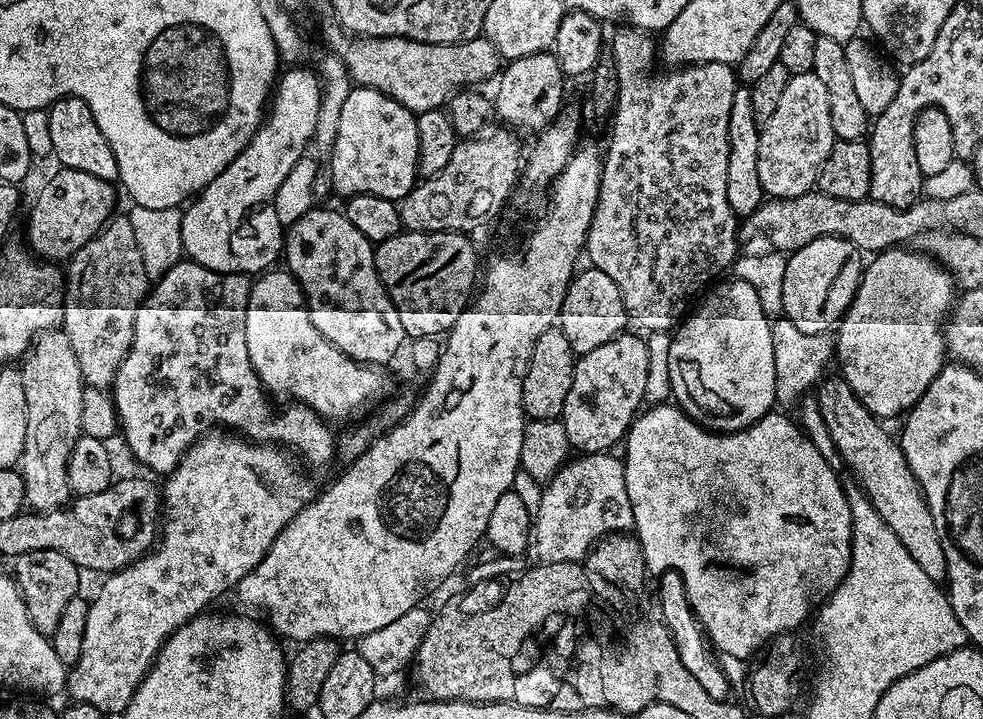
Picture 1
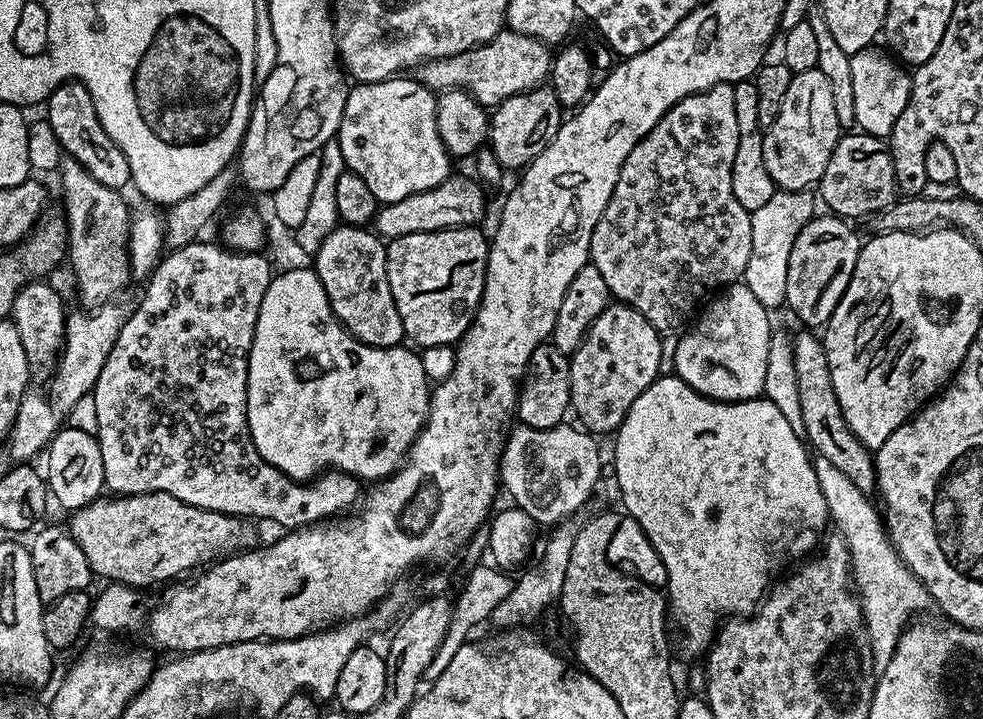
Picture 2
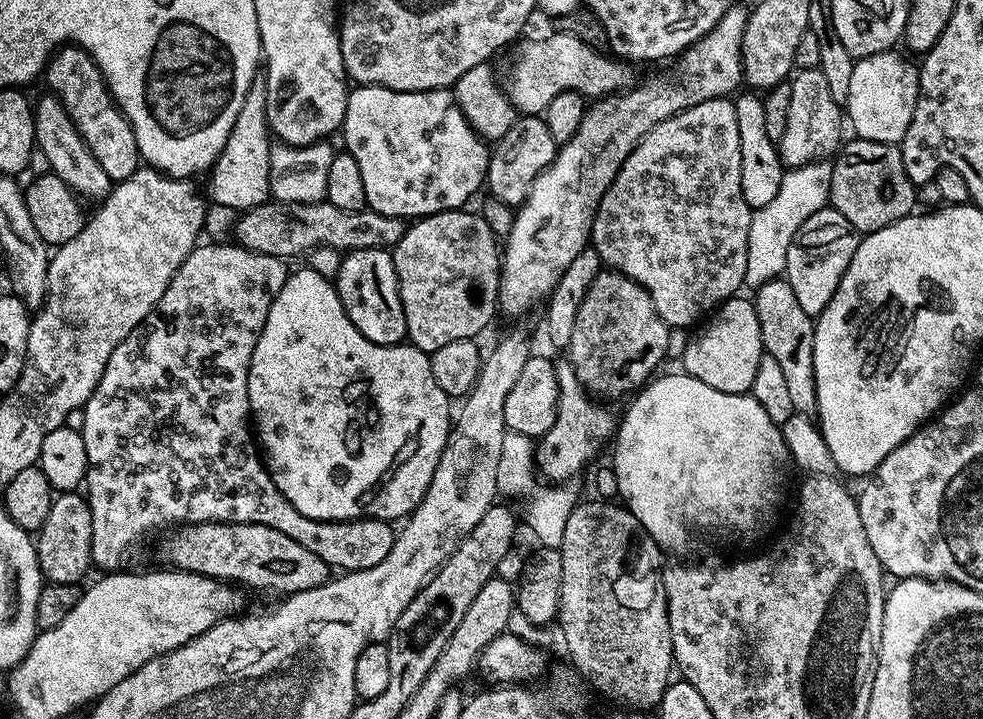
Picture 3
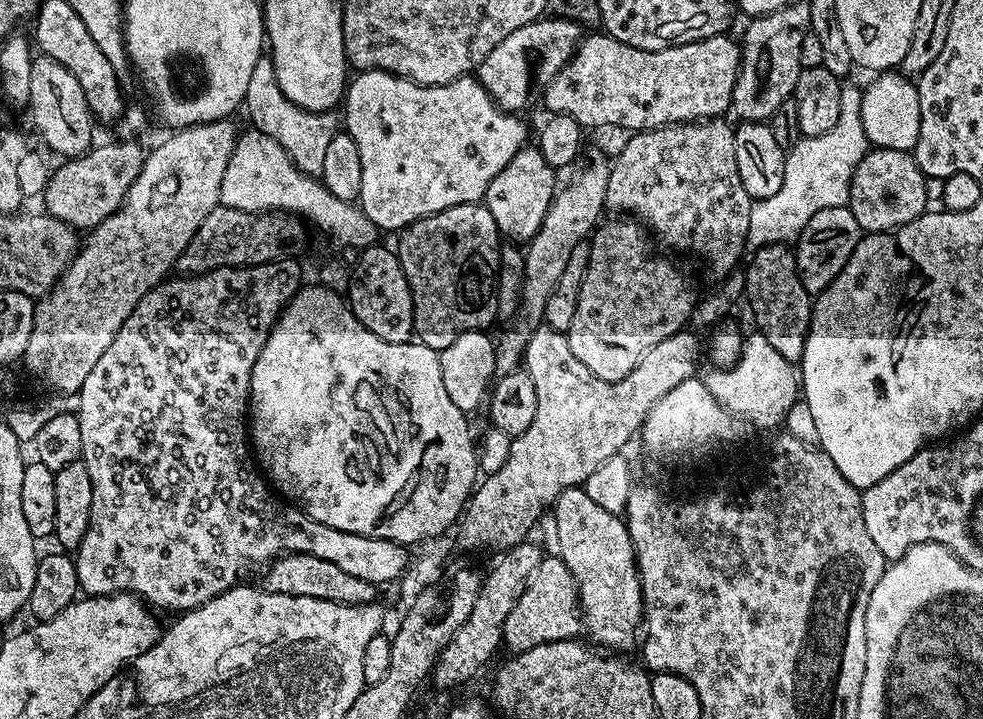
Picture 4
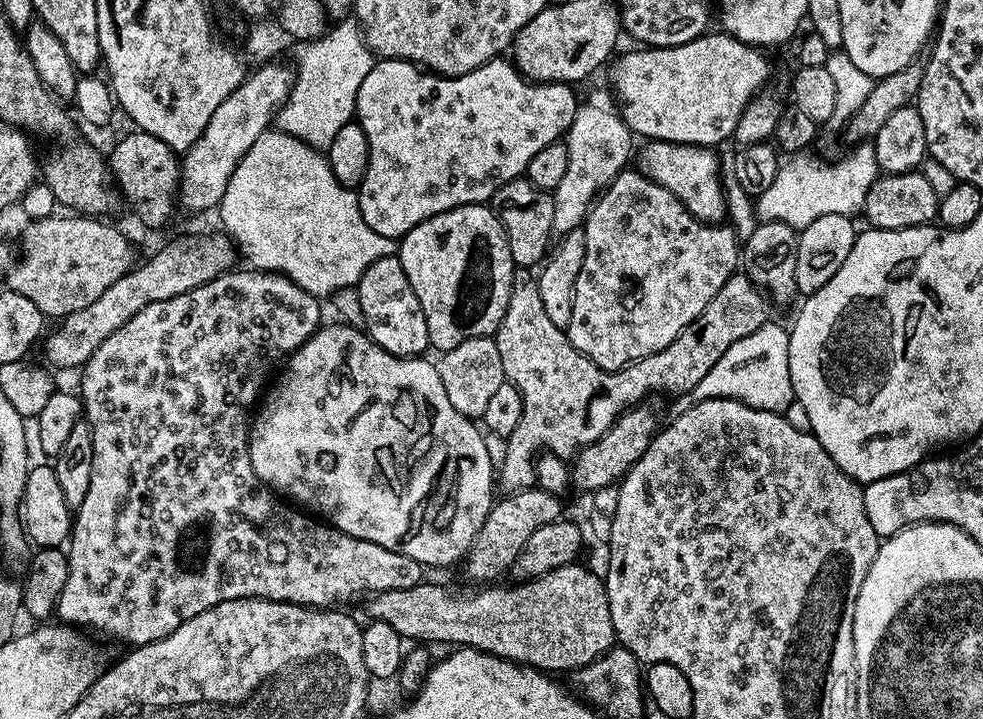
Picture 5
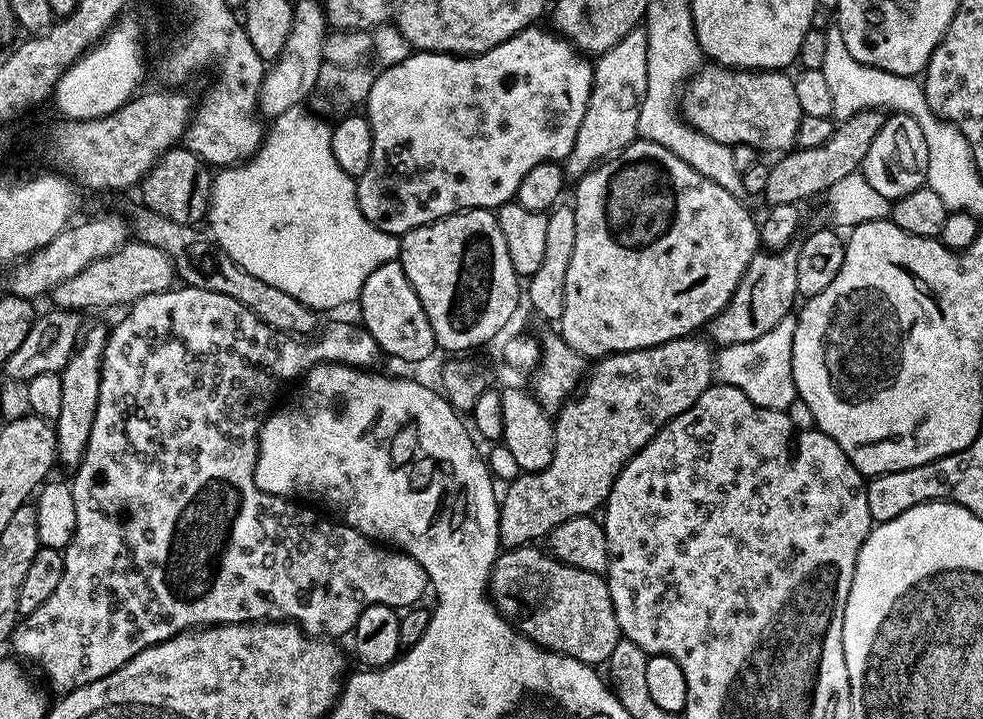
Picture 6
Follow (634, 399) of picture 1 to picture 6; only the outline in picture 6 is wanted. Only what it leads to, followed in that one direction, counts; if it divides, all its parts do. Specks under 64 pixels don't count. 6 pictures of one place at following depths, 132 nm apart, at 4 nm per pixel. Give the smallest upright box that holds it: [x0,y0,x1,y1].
[558,138,761,358]

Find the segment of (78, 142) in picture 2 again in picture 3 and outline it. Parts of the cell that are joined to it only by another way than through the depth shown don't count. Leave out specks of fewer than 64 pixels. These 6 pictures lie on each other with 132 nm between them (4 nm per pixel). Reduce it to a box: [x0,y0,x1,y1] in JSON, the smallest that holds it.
[42,46,142,182]

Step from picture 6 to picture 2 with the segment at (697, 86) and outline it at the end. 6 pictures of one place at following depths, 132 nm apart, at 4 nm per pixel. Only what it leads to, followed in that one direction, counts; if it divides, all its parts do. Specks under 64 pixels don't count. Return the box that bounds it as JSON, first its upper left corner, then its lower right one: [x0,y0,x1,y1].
[418,30,553,110]

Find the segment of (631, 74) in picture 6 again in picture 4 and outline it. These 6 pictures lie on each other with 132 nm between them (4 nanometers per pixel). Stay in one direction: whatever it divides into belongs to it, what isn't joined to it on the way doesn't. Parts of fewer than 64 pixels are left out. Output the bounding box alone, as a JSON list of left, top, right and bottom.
[495,156,609,373]

